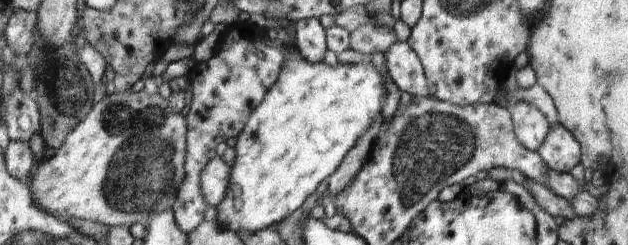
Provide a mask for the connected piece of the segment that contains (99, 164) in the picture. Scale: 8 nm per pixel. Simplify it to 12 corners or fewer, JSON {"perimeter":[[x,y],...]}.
{"perimeter":[[114,92],[40,161],[43,211],[110,228],[171,210],[187,115]]}

